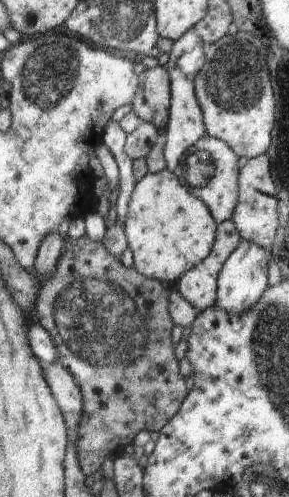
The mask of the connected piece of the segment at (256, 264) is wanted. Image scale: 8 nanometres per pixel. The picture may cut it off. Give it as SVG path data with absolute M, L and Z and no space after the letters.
M241 239L240 245L231 253L231 257L224 263L218 279L218 299L216 305L225 309L225 312L241 313L248 311L256 304L260 296L268 289L267 271L270 252L263 247Z

